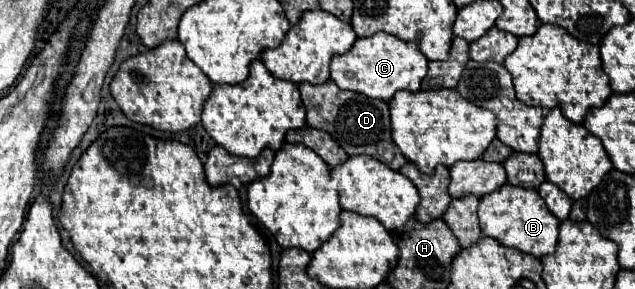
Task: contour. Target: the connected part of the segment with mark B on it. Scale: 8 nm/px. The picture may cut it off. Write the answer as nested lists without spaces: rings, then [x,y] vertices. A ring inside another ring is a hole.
[[[503,184],[495,192],[479,198],[477,214],[479,214],[483,236],[491,236],[507,248],[517,248],[535,258],[547,256],[555,250],[557,234],[559,234],[559,220],[547,210],[537,190]]]

